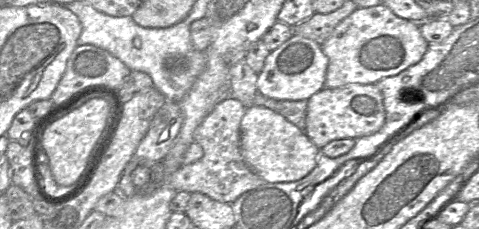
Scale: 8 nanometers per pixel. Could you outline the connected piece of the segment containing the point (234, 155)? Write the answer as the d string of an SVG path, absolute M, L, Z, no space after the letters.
M228 97L215 106L196 128L193 139L203 151L203 157L189 165L181 166L170 176L166 184L177 192L202 193L211 199L232 204L245 192L264 183L243 160L240 152L240 124L246 107L233 97Z

